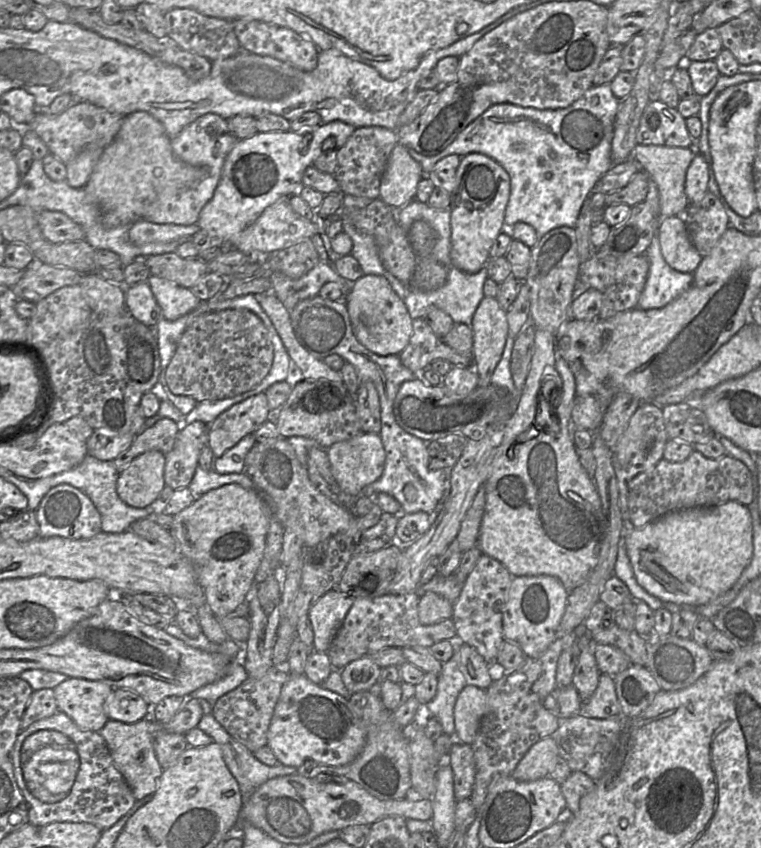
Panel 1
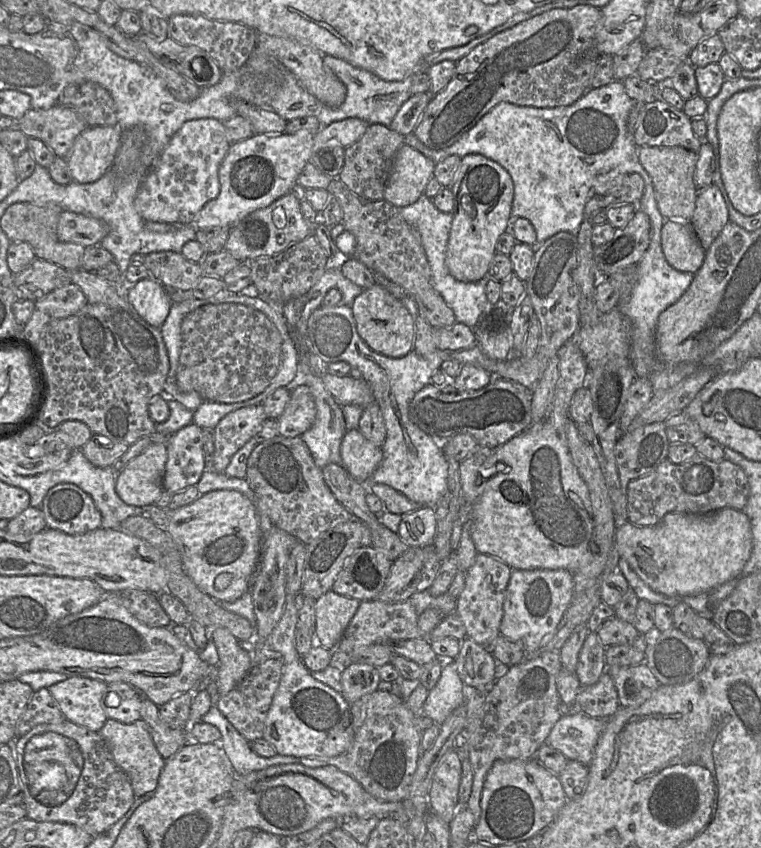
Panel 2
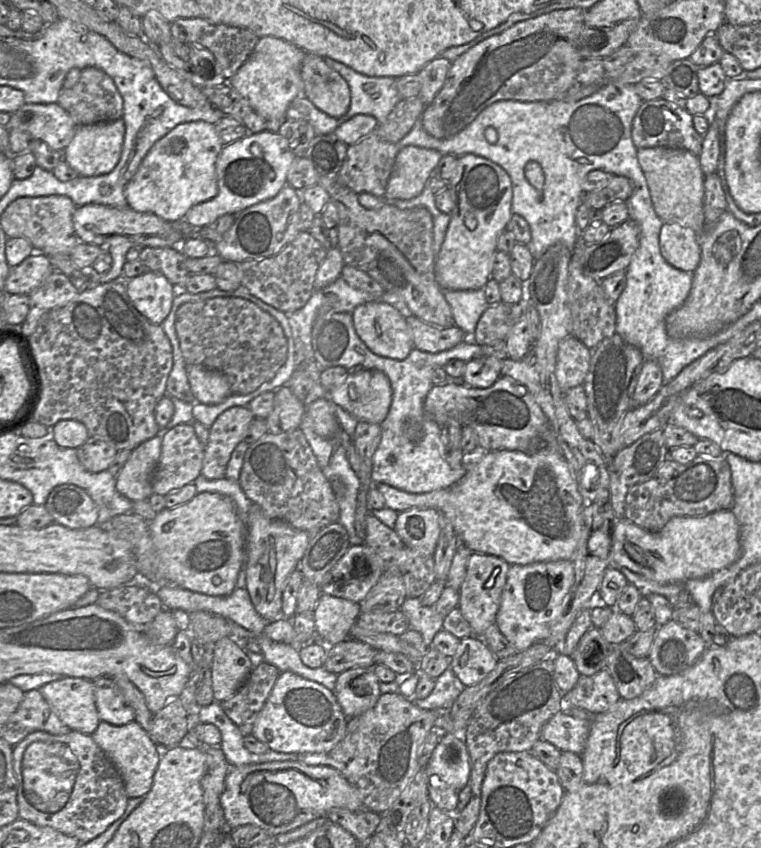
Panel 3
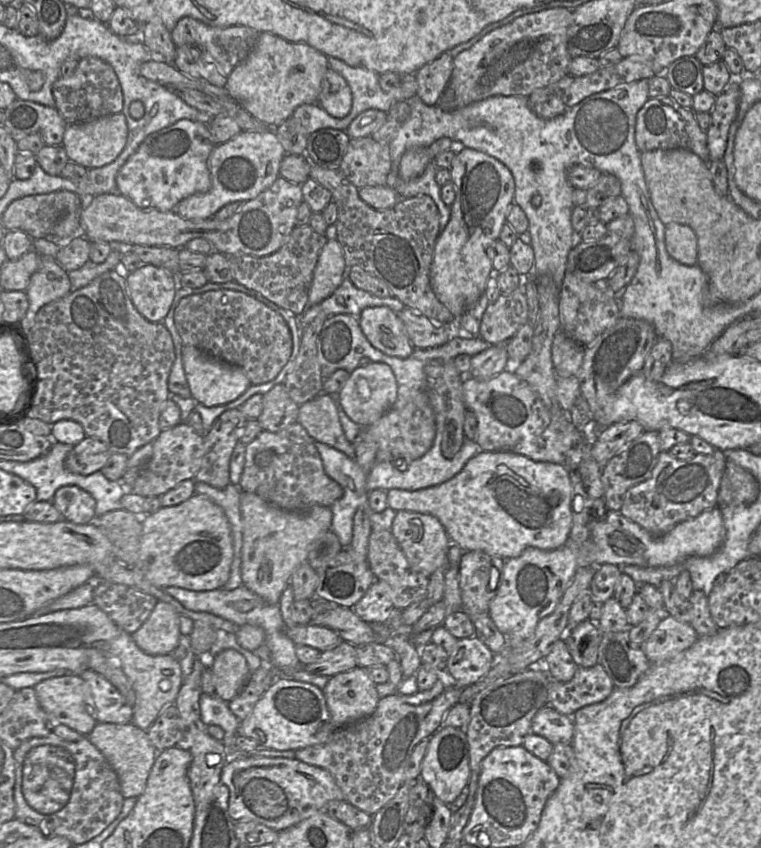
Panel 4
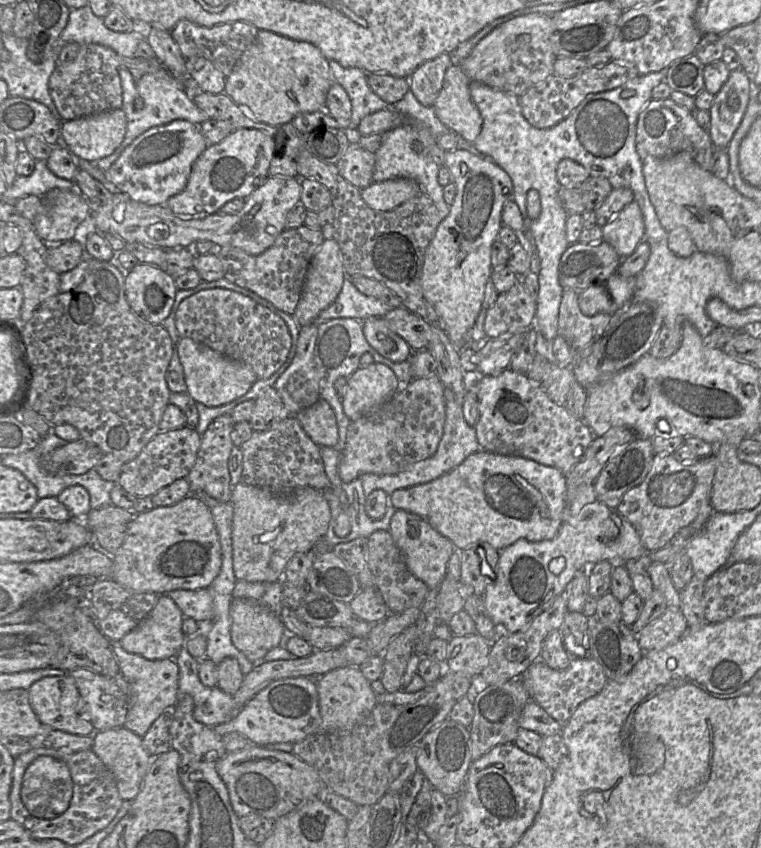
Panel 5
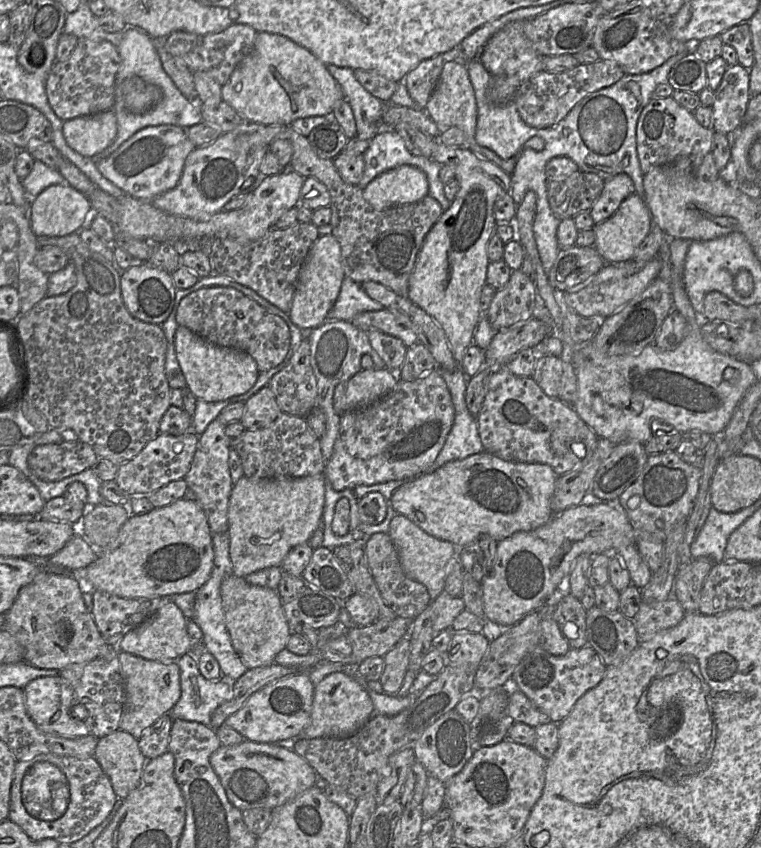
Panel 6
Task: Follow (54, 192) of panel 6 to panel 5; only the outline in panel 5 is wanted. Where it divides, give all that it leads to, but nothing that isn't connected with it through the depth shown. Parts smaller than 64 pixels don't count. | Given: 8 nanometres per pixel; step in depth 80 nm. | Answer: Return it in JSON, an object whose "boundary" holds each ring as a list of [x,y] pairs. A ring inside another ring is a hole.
{"boundary":[[[54,188],[42,196],[42,206],[33,220],[37,235],[48,248],[73,239],[82,222],[89,222],[91,207],[79,190]]]}

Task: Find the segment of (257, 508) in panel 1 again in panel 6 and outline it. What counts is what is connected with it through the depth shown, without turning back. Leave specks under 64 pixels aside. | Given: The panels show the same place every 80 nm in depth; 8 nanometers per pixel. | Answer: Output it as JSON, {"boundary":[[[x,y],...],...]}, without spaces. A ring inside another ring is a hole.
{"boundary":[[[181,498],[173,503],[154,508],[152,511],[141,515],[130,515],[121,527],[117,537],[104,549],[96,549],[98,556],[93,563],[81,572],[81,580],[84,585],[92,590],[101,590],[109,594],[123,598],[165,600],[174,594],[188,593],[197,591],[210,577],[213,569],[214,550],[212,544],[212,532],[209,528],[208,520],[204,510],[195,500]]]}

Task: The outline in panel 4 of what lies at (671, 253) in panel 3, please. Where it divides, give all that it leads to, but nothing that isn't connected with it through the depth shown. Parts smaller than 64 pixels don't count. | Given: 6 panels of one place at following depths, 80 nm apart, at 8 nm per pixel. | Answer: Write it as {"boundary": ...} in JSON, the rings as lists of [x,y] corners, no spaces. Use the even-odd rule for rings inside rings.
{"boundary":[[[669,223],[665,225],[665,247],[677,262],[692,266],[698,261],[697,236],[688,225]]]}

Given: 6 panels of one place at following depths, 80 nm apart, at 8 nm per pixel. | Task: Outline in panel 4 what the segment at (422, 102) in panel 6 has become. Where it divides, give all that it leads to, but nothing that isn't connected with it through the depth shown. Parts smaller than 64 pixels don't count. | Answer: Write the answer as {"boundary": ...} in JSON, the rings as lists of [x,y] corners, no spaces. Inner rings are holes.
{"boundary":[[[443,53],[432,62],[422,66],[416,73],[417,96],[429,106],[437,105],[449,84],[453,70],[453,57]]]}

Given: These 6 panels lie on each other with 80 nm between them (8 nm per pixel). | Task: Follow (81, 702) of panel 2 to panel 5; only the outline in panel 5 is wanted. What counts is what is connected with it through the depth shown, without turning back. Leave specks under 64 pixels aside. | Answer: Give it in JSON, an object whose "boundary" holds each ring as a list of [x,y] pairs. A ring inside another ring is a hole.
{"boundary":[[[69,674],[43,677],[28,692],[30,705],[43,724],[82,736],[93,736],[96,732],[91,721],[77,713],[81,696]]]}

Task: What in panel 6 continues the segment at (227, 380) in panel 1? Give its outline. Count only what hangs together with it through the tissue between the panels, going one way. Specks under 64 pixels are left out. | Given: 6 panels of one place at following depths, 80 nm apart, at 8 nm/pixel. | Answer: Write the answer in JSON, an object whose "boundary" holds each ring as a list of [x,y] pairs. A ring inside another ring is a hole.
{"boundary":[[[204,287],[187,295],[178,306],[176,321],[212,344],[247,352],[256,361],[260,373],[278,366],[290,348],[290,331],[285,321],[232,287]]]}

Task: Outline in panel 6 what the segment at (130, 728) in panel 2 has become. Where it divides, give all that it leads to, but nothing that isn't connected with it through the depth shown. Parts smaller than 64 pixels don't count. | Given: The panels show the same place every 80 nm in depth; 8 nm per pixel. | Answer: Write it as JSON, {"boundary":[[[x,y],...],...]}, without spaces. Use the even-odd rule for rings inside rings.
{"boundary":[[[120,729],[98,739],[94,757],[122,800],[139,785],[148,761],[139,748],[138,739]]]}

